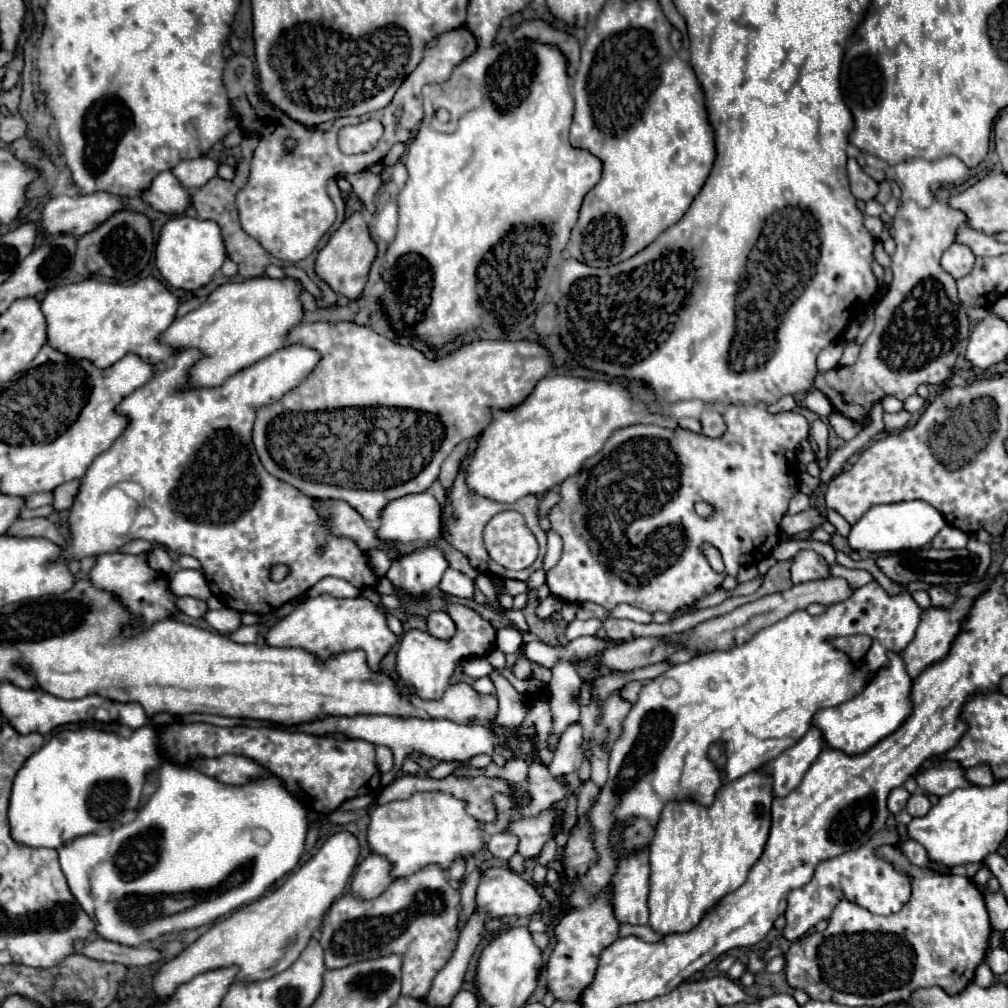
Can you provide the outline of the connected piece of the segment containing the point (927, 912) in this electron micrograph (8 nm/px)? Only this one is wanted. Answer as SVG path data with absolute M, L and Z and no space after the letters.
M908 867L906 873L912 877L912 897L898 913L888 917L872 915L850 901L842 901L832 911L826 931L816 931L792 943L786 953L786 979L790 987L806 989L810 999L834 1001L848 1007L882 1007L906 1001L922 987L940 987L948 995L964 991L974 981L974 971L986 955L992 933L984 895L968 877L938 875L924 867Z

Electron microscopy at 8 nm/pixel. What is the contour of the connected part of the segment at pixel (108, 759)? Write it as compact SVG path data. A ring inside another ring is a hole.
M144 725L136 729L130 737L120 737L112 731L102 731L94 727L82 727L78 731L64 729L56 733L56 737L52 737L48 743L42 745L40 751L32 755L14 779L10 809L8 809L12 837L18 843L30 847L58 849L70 839L94 833L104 825L112 829L114 825L118 825L118 821L126 811L138 807L148 771L160 765L162 765L162 757L160 757L156 727Z

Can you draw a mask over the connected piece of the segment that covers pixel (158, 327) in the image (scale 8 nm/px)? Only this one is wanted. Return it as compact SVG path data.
M156 277L140 279L134 285L96 279L58 285L44 297L48 343L66 355L74 355L74 359L90 359L96 367L110 367L126 353L136 353L150 363L162 363L178 355L174 347L158 341L176 319L178 305L178 297Z

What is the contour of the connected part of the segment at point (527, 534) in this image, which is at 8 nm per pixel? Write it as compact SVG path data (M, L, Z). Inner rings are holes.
M518 511L494 515L484 527L484 543L494 561L534 563L538 541Z

